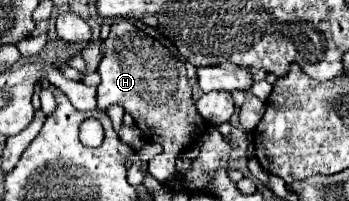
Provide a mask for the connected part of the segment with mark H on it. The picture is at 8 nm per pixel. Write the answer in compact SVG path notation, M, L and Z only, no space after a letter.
M124 20L114 22L110 36L102 42L98 74L102 78L98 86L98 108L106 110L110 104L124 106L124 110L134 116L134 124L144 134L146 142L158 142L164 148L160 158L148 162L148 172L160 182L172 180L176 176L174 164L178 154L190 148L206 130L206 122L202 122L192 100L184 62L180 62L158 40Z

